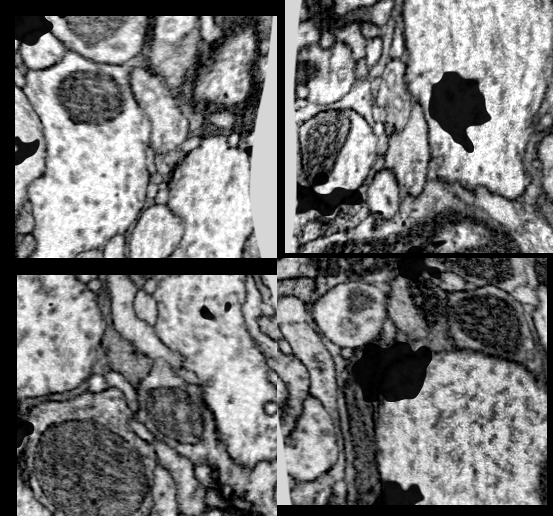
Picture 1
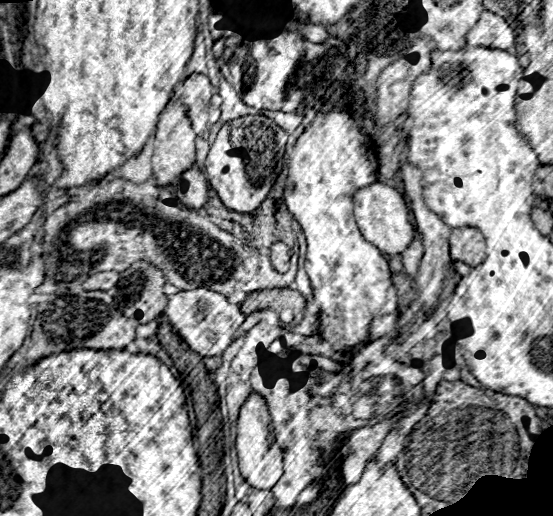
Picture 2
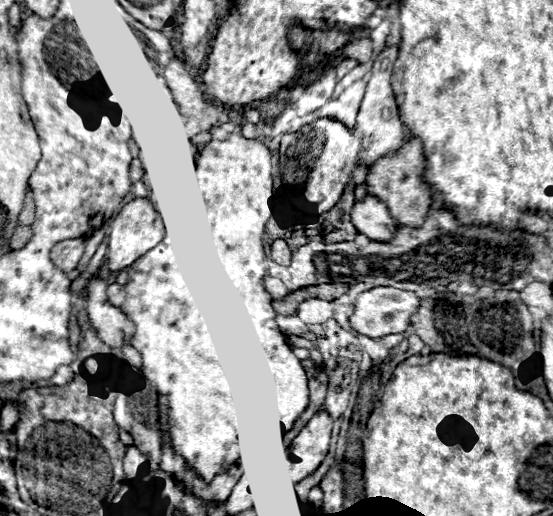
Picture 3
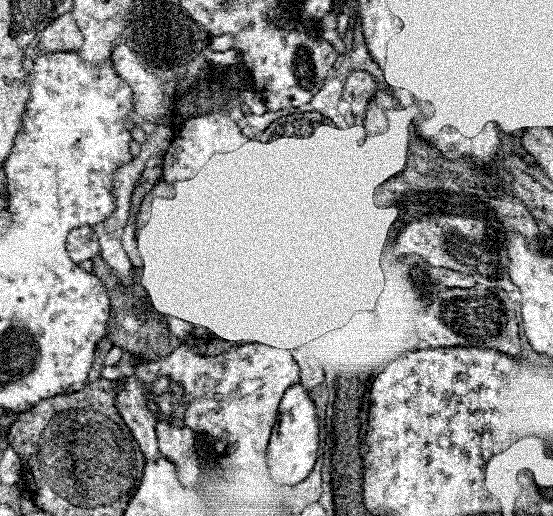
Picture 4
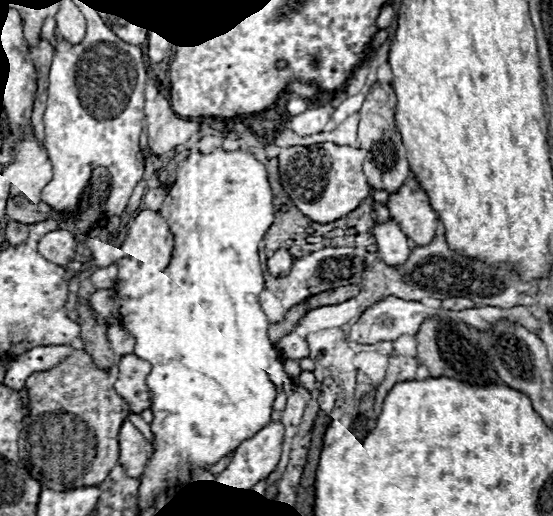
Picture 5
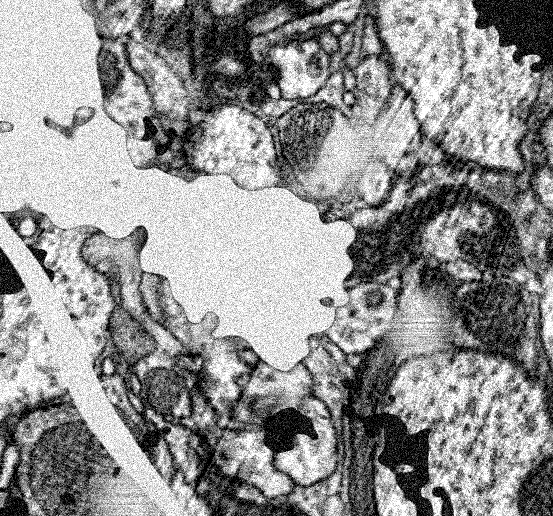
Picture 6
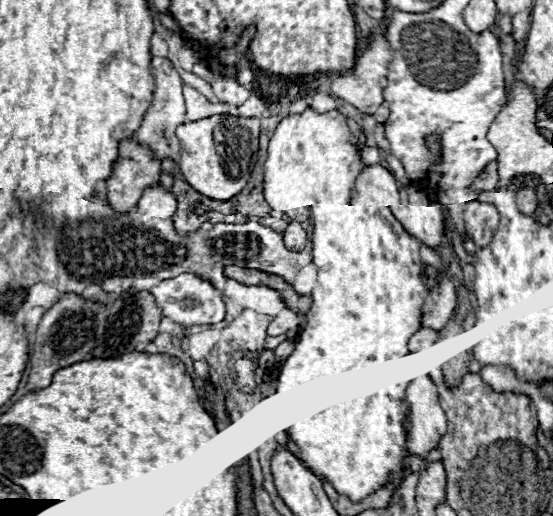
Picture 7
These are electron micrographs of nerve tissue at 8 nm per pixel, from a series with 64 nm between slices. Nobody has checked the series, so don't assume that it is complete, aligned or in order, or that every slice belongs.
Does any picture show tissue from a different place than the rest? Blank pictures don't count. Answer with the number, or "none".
none

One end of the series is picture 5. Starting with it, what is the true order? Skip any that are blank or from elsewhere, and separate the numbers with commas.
5, 7, 3, 1, 6, 2, 4

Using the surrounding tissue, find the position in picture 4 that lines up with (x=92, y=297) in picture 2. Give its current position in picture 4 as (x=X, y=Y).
(x=462, y=296)

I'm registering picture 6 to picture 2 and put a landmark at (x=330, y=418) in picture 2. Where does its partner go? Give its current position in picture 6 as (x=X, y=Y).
(x=213, y=414)

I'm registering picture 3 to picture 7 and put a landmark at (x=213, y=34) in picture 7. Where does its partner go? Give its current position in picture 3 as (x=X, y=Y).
(x=339, y=29)

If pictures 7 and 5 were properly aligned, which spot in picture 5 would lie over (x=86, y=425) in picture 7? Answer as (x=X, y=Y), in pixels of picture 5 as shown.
(x=498, y=461)

